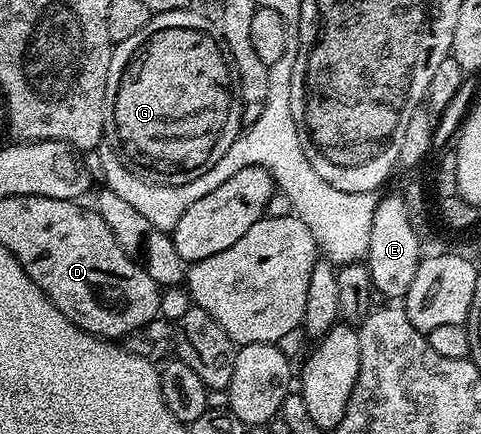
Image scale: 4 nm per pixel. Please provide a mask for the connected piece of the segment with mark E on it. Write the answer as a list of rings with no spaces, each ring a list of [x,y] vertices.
[[[400,193],[380,197],[373,216],[365,263],[370,270],[372,289],[397,300],[406,297],[409,286],[423,257],[421,238],[415,232],[408,214],[405,197]]]

